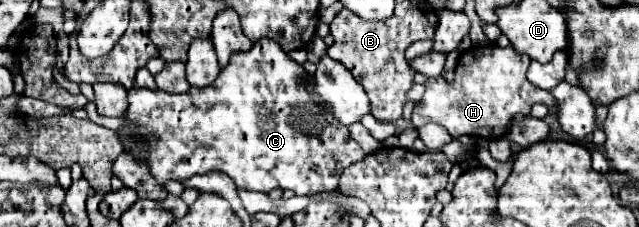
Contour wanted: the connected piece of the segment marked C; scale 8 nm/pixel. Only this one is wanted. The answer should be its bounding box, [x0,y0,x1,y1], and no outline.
[116,39,366,195]

